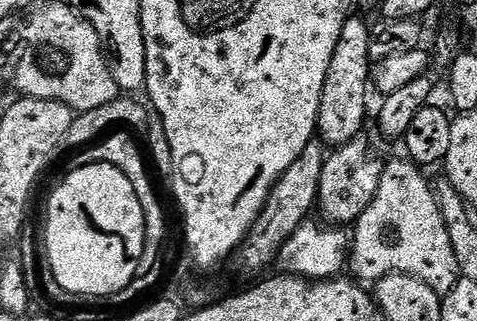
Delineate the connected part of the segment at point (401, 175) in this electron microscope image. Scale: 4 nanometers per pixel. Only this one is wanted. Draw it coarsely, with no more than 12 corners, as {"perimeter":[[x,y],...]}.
{"perimeter":[[389,160],[350,237],[361,282],[461,278],[425,170]]}

